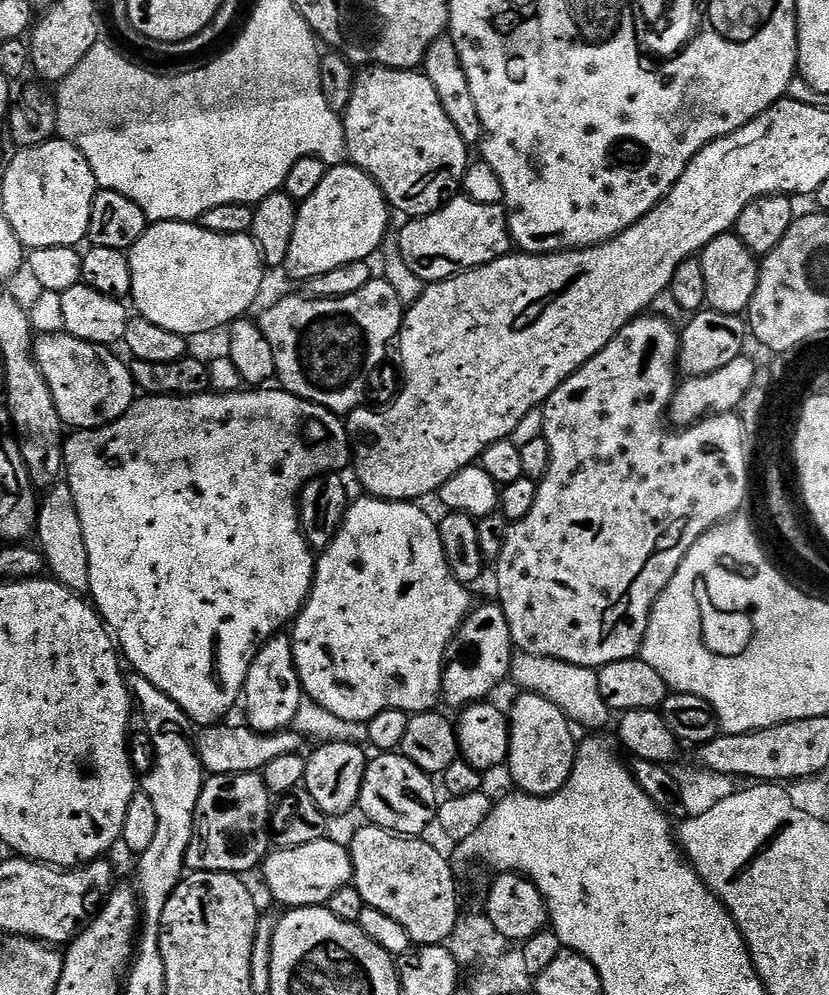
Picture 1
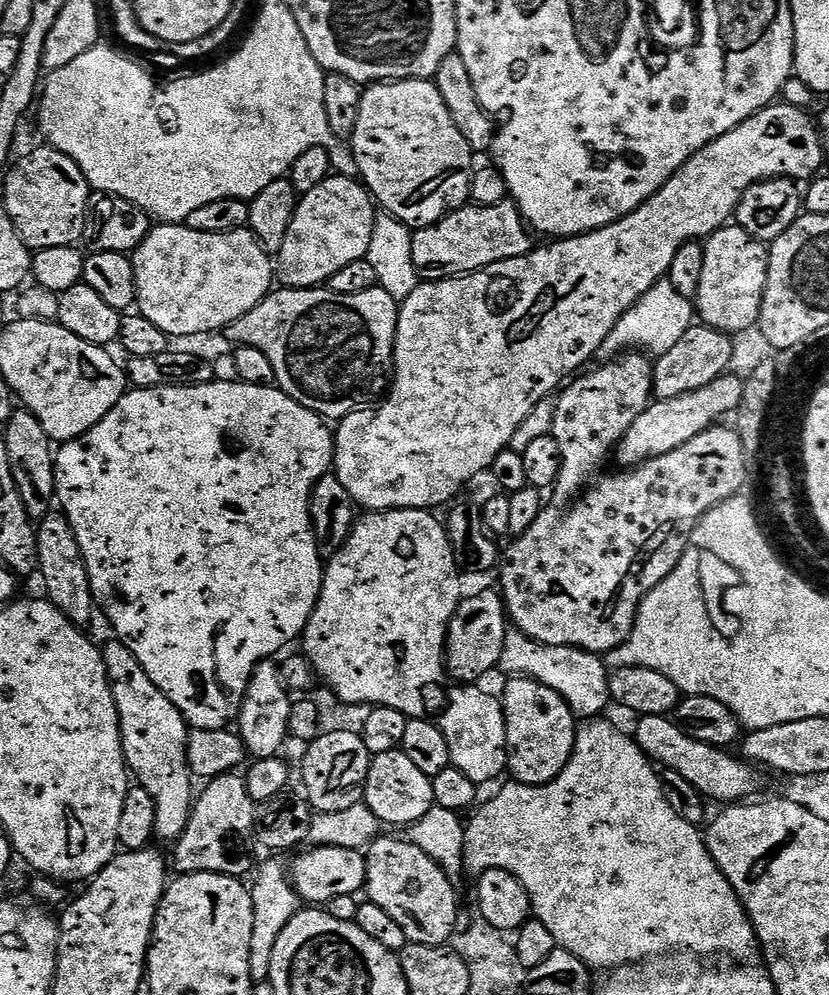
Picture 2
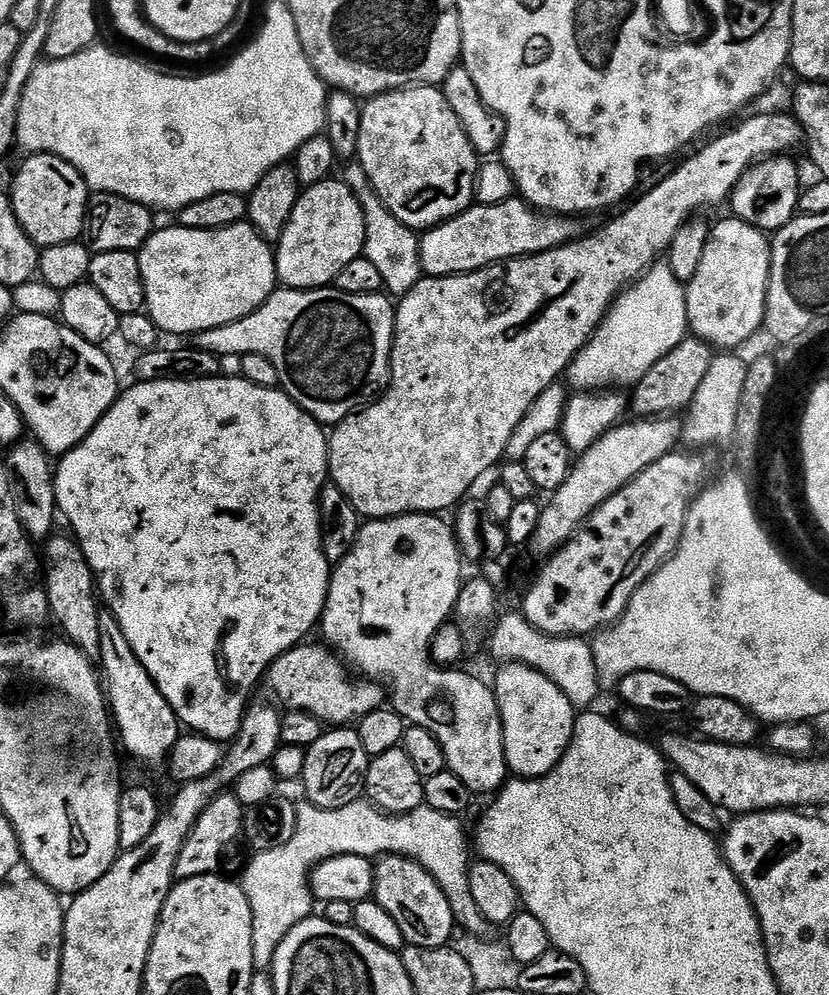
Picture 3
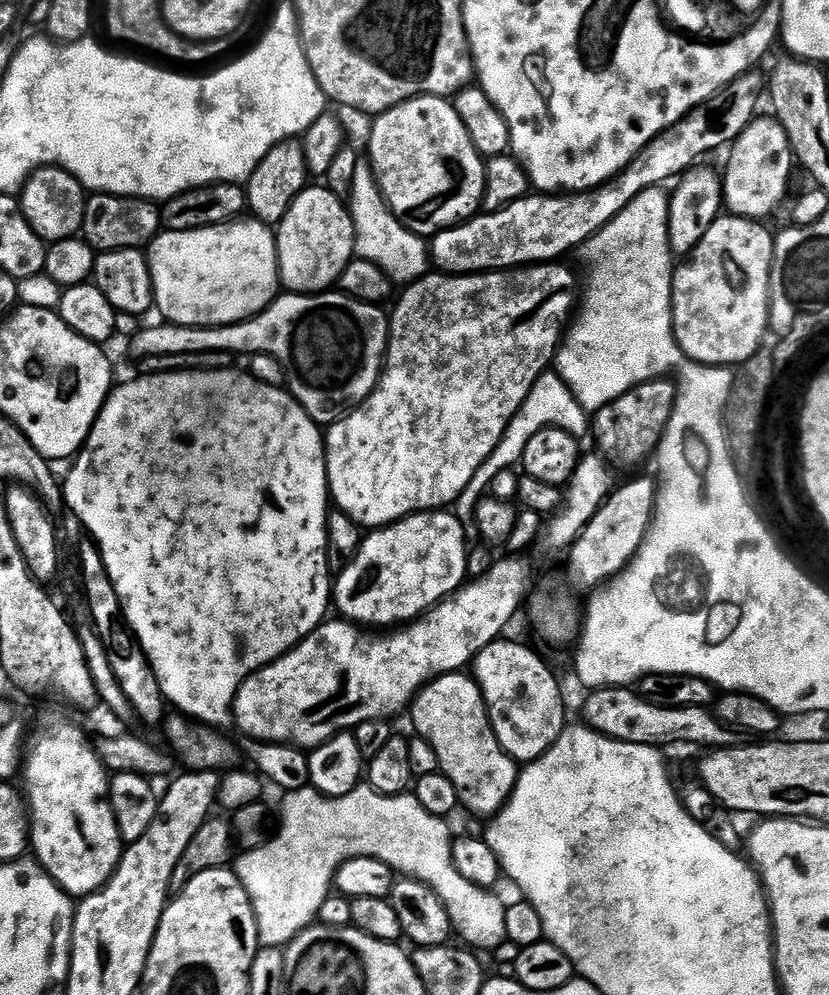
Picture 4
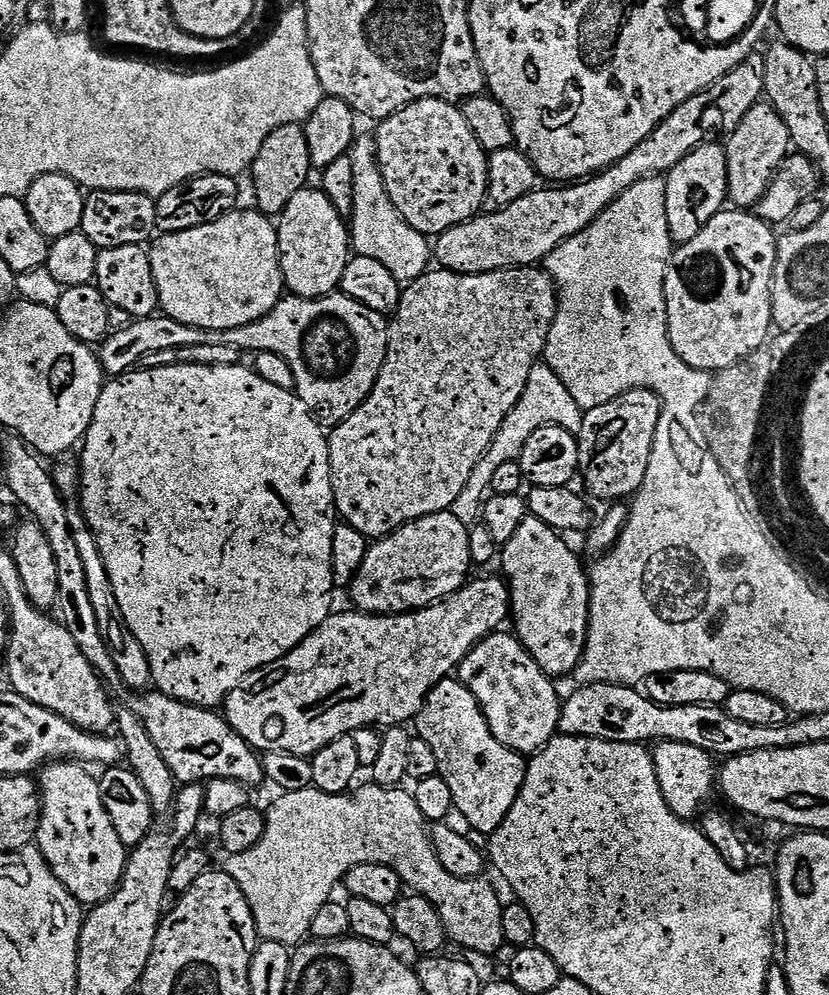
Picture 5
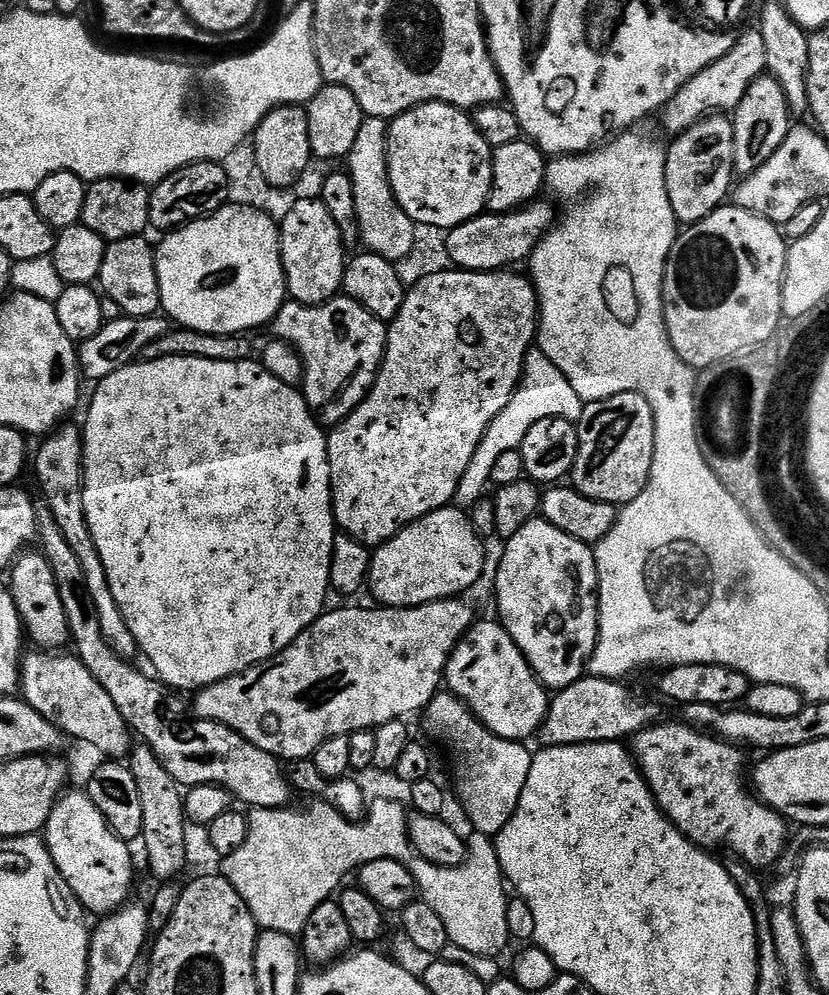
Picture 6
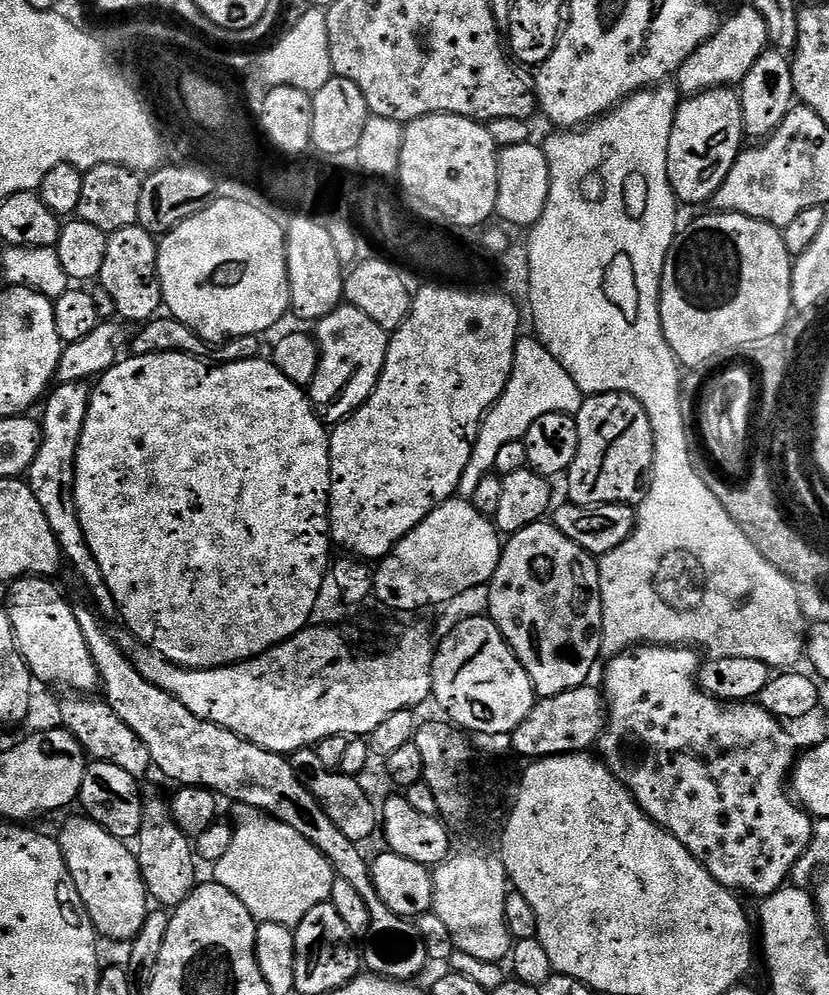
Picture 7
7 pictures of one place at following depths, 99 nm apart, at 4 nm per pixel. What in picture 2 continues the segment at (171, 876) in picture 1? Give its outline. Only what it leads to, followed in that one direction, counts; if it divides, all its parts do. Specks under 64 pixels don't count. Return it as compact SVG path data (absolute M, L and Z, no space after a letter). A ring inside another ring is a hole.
M115 638L109 640L102 651L112 696L119 712L125 763L137 785L154 799L155 837L174 842L184 832L194 803L193 779L188 762L190 728L178 708L158 690L146 670L142 670L138 658L130 654L127 646Z

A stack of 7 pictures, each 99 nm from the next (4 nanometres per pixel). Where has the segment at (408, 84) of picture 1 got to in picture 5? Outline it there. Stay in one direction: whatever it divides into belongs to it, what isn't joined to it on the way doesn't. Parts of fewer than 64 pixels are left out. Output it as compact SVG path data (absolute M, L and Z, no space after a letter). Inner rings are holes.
M435 98L416 100L393 116L379 121L377 128L380 128L374 132L377 160L386 190L402 218L414 230L435 238L456 224L466 223L483 209L484 198L488 194L488 156L478 138L474 138L474 130L466 126L464 113L455 103Z

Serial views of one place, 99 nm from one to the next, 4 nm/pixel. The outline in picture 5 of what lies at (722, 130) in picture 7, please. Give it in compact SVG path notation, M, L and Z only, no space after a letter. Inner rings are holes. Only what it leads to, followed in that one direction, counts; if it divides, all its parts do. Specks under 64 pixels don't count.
M701 142L672 167L664 180L666 218L673 245L690 242L725 207L728 200L728 153L725 145Z

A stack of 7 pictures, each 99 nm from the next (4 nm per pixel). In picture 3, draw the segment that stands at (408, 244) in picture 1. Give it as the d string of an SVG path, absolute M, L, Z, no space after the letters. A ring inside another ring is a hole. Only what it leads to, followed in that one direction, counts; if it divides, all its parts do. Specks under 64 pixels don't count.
M513 198L501 204L476 204L468 208L465 212L455 216L452 220L445 220L442 224L437 224L434 228L429 228L419 237L420 267L424 276L454 276L462 272L476 272L480 268L485 268L487 264L499 264L501 260L514 260L517 256L533 256L539 252L549 252L551 248L560 248L567 244L569 240L577 239L581 235L579 219L568 214L549 214L543 210L537 210L531 204L520 198Z

